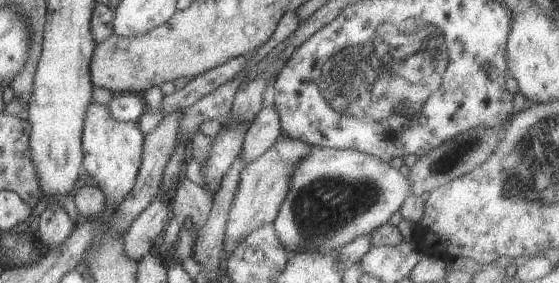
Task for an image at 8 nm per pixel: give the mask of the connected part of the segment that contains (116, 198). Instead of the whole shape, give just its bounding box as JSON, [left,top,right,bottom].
[82,103,144,213]

